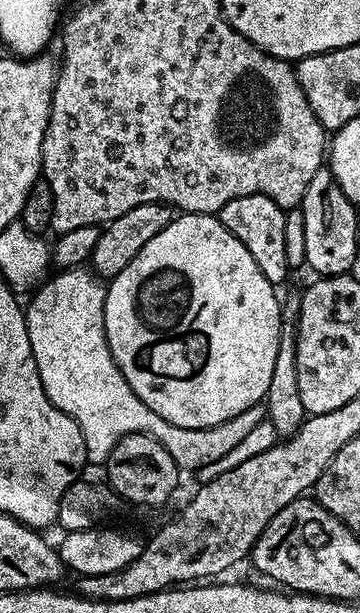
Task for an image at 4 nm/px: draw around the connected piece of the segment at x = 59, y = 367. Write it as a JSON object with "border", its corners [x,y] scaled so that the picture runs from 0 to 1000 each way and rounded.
{"border":[[[175,437],[153,445],[164,447],[144,445],[83,481],[86,494],[72,494],[69,499],[86,579],[142,657],[169,672],[189,675],[214,692],[214,698],[225,698],[225,711],[236,715],[242,752],[256,762],[261,759],[283,762],[319,726],[353,708],[411,708],[450,724],[458,737],[469,737],[469,744],[481,744],[500,768],[550,770],[558,763],[569,763],[569,757],[592,757],[600,750],[614,750],[614,744],[628,744],[647,731],[658,731],[658,724],[669,724],[669,718],[703,698],[714,698],[719,688],[733,687],[736,669],[728,661],[697,662],[656,682],[639,682],[611,695],[581,698],[492,698],[492,692],[469,692],[469,685],[447,685],[447,679],[417,669],[386,651],[381,639],[358,633],[347,613],[314,587],[286,533],[289,455],[250,437]]]}

